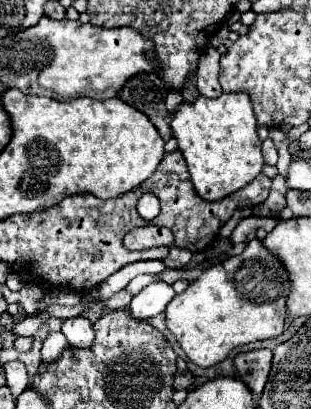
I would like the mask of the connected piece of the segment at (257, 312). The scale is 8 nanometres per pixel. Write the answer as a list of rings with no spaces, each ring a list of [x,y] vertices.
[[[254,238],[248,242],[240,256],[232,256],[230,260],[208,268],[198,280],[190,282],[184,294],[178,294],[166,308],[166,326],[176,336],[178,344],[186,352],[188,360],[196,366],[208,368],[222,362],[236,346],[244,346],[258,340],[276,338],[284,332],[286,322],[286,300],[290,292],[288,272],[284,272],[284,264],[264,248],[262,240]]]

